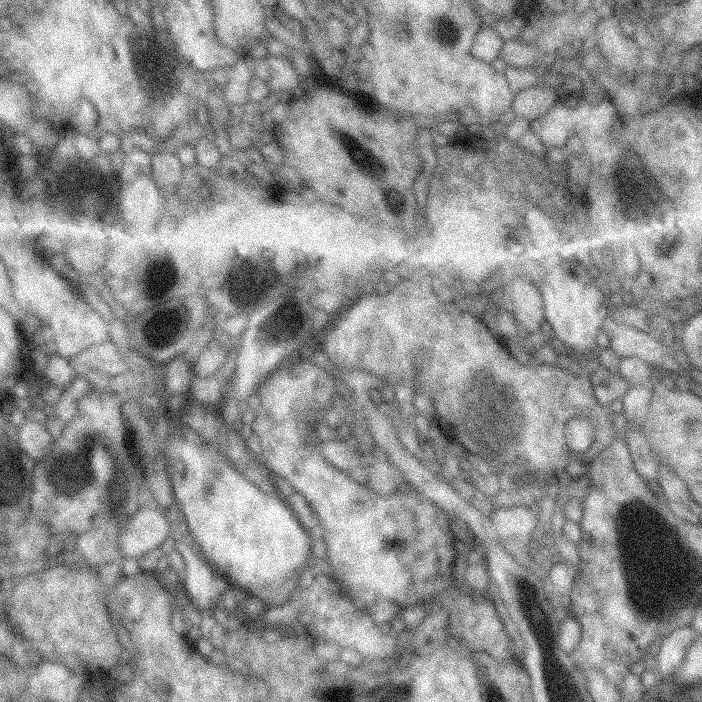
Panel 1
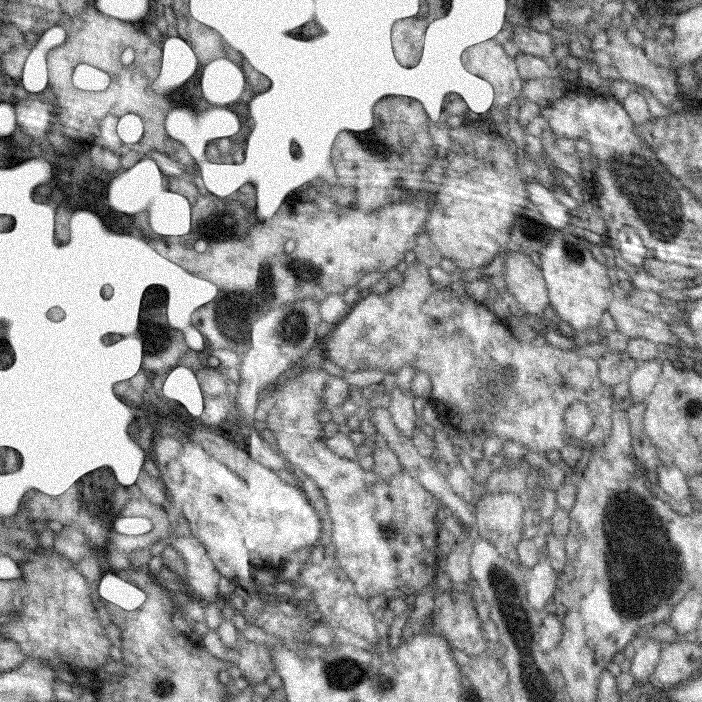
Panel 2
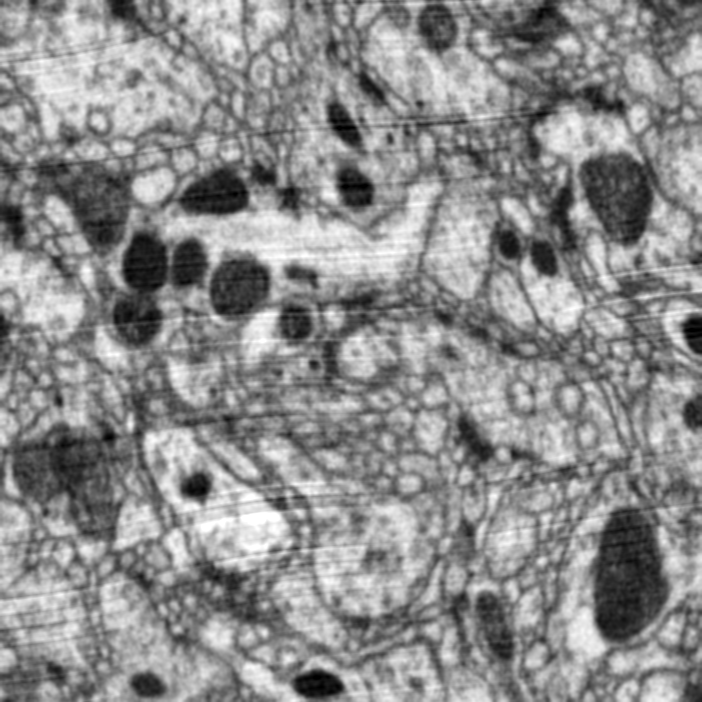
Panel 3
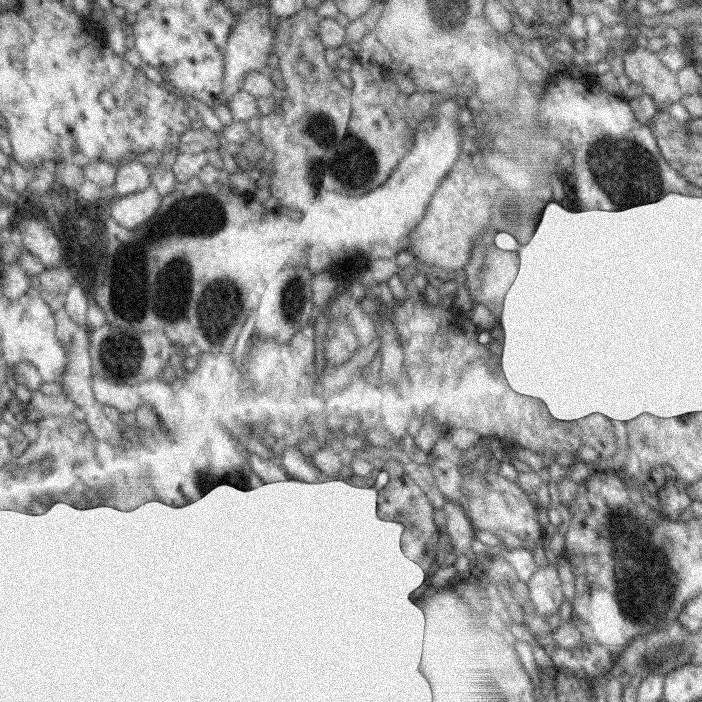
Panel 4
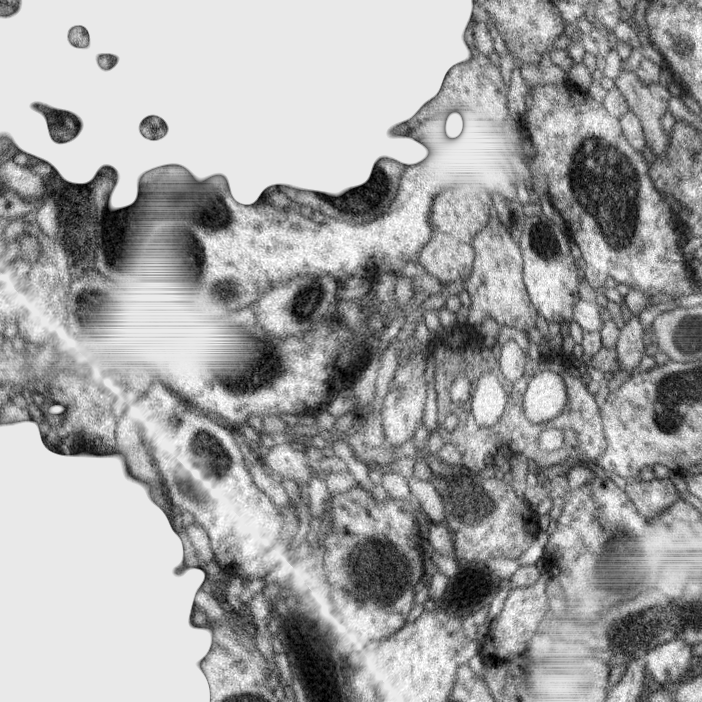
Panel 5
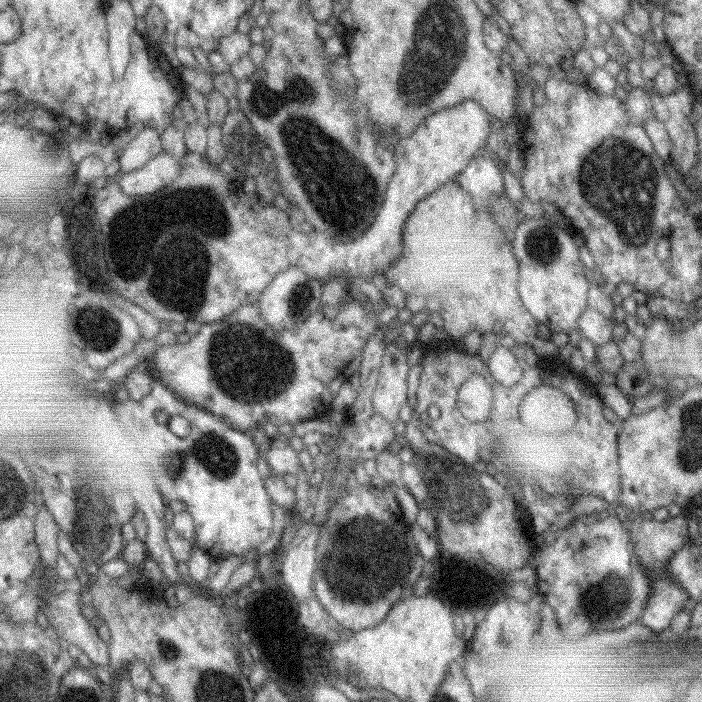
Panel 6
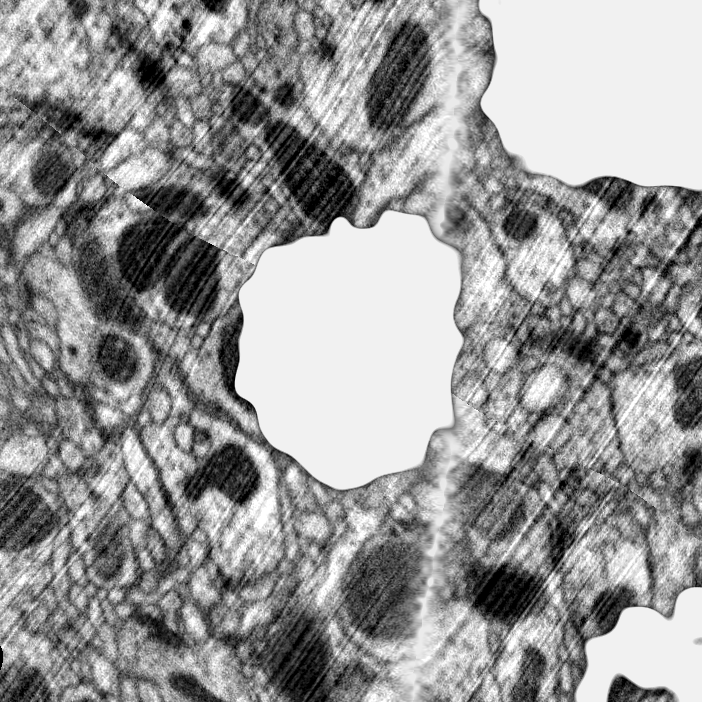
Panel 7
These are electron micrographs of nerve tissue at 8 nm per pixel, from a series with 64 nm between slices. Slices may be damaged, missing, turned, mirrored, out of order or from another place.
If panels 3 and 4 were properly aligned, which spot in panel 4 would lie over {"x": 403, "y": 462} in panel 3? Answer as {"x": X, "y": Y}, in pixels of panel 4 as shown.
{"x": 379, "y": 453}

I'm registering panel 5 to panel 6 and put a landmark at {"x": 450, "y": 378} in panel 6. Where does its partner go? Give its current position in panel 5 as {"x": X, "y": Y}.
{"x": 466, "y": 380}

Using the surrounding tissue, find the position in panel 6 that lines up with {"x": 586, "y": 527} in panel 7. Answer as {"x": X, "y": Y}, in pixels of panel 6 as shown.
{"x": 561, "y": 528}

